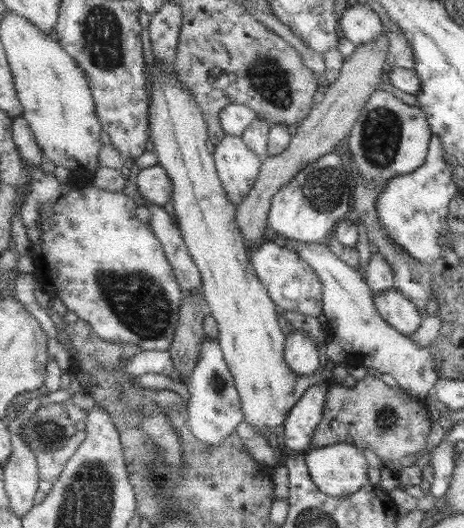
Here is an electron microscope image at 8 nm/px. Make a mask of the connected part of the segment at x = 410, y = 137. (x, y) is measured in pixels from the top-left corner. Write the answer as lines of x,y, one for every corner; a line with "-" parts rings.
378,88
353,124
346,148
361,178
381,184
420,168
428,154
431,135
426,114
419,107
405,104
392,93

